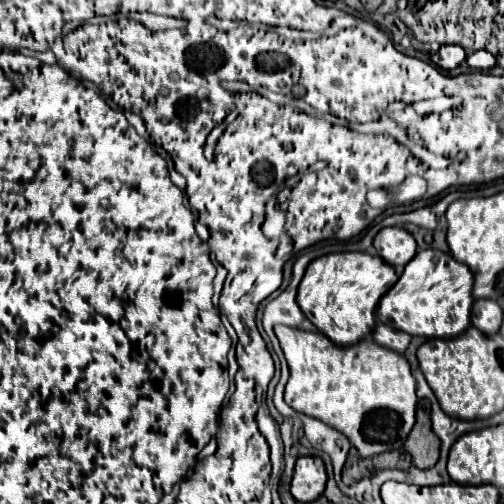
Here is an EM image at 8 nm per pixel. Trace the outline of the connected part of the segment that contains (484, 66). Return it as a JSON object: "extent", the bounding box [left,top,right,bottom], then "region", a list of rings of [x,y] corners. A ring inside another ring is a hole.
{"extent":[466,50,496,70],"region":[[[486,50],[472,52],[472,54],[466,58],[466,62],[468,62],[470,68],[476,68],[476,70],[488,70],[488,68],[492,68],[492,66],[496,64],[494,56],[492,56],[490,52],[486,52]]]}

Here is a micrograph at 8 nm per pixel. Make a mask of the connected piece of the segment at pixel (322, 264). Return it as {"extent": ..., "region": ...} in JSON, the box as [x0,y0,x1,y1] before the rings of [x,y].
{"extent":[298,252,396,346],"region":[[[366,252],[326,254],[308,264],[298,288],[298,306],[336,346],[352,346],[372,334],[378,302],[396,280],[396,270],[380,256],[370,256]]]}

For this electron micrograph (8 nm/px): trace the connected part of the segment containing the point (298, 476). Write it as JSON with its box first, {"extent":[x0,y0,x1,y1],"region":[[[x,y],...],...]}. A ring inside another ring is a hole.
{"extent":[290,456,326,502],"region":[[[302,456],[296,460],[290,492],[300,502],[316,500],[326,486],[326,466],[322,458]]]}

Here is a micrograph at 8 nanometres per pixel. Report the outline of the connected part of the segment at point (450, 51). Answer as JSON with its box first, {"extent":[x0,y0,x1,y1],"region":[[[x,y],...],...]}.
{"extent":[430,46,466,70],"region":[[[440,46],[440,50],[430,56],[430,60],[444,70],[456,68],[464,58],[466,58],[466,52],[460,46]]]}

